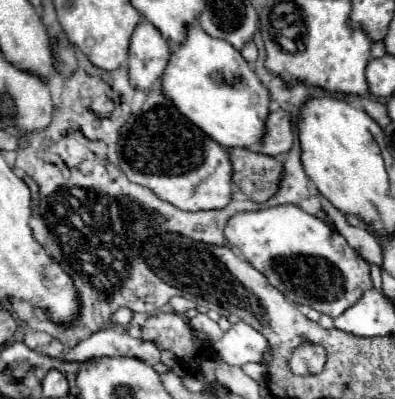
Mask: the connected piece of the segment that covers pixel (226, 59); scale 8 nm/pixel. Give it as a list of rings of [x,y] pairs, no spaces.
[[[198,24],[190,26],[188,38],[170,56],[162,76],[162,90],[188,120],[196,122],[224,148],[252,148],[266,136],[270,92],[236,48],[204,34]]]

